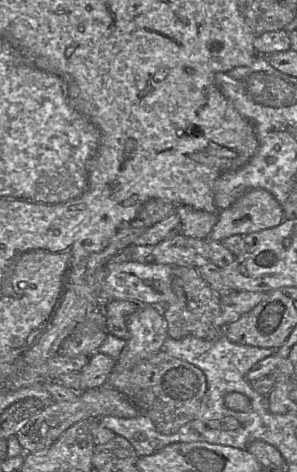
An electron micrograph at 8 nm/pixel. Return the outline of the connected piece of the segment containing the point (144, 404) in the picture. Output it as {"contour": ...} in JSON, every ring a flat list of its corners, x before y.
{"contour":[[160,350,132,368,113,371,106,385,118,390,137,408,139,415,152,420,156,430,170,435,186,423,200,418,206,408,207,382,204,373,193,364]]}

